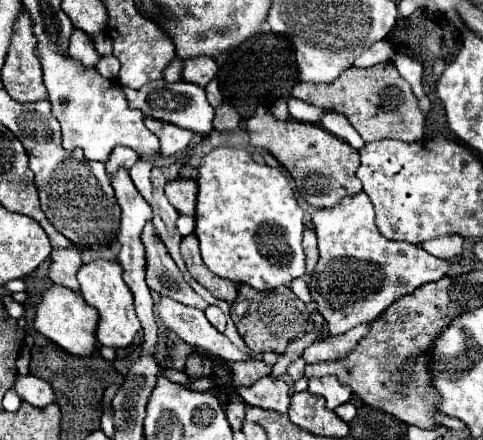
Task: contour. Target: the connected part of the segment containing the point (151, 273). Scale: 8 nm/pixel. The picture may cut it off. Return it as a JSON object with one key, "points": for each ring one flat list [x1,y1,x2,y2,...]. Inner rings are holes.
{"points":[[148,222,142,230,142,244,146,246,146,282,148,288,160,296,168,296,186,306,206,310,208,302,204,302,192,286,184,280,182,272,174,264,168,248,158,238,154,224]]}

